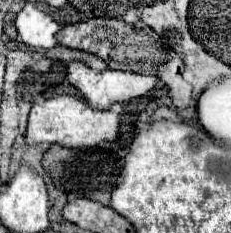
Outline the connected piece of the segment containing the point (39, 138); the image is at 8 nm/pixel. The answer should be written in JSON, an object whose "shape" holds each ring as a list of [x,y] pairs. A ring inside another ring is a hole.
{"shape":[[[57,95],[47,99],[43,105],[33,105],[29,113],[29,127],[27,127],[27,143],[59,143],[63,147],[95,147],[101,141],[115,141],[121,129],[121,115],[123,105],[115,103],[107,111],[91,109],[85,101],[73,95]]]}

